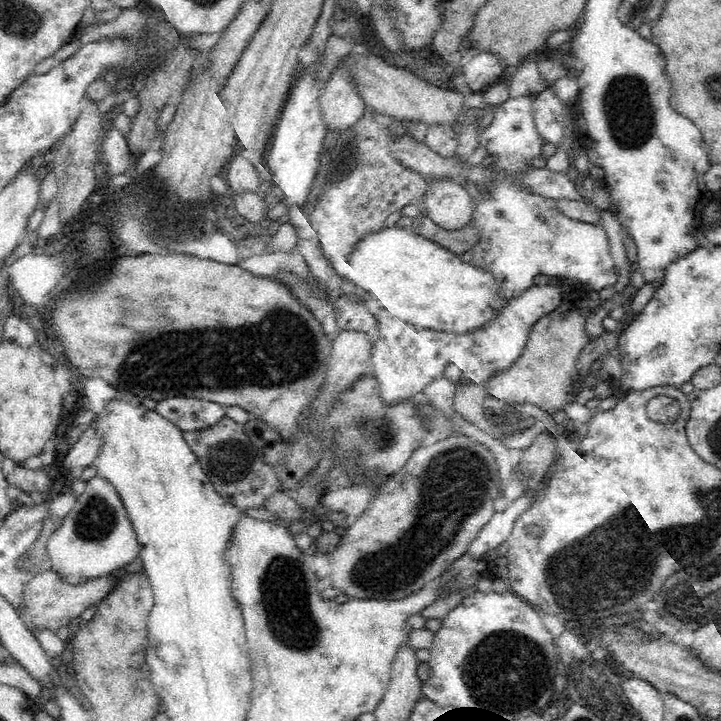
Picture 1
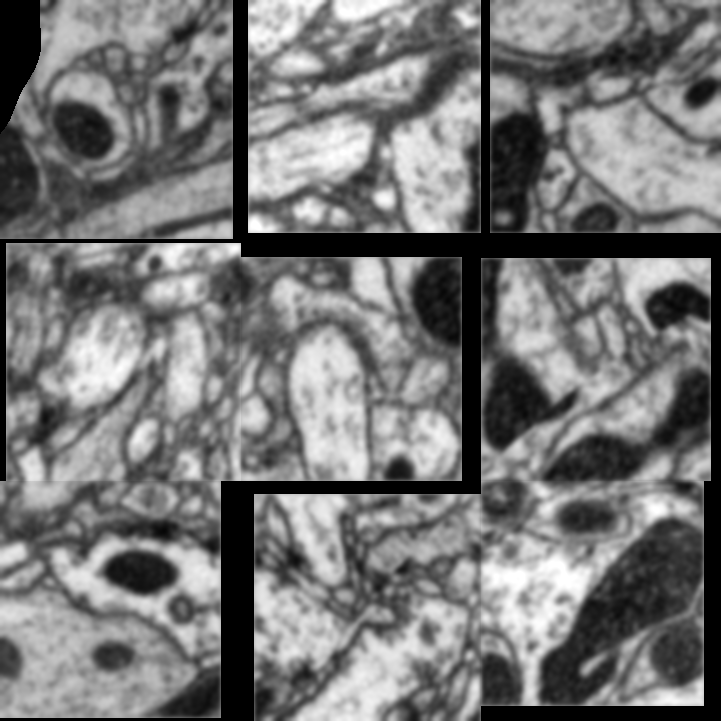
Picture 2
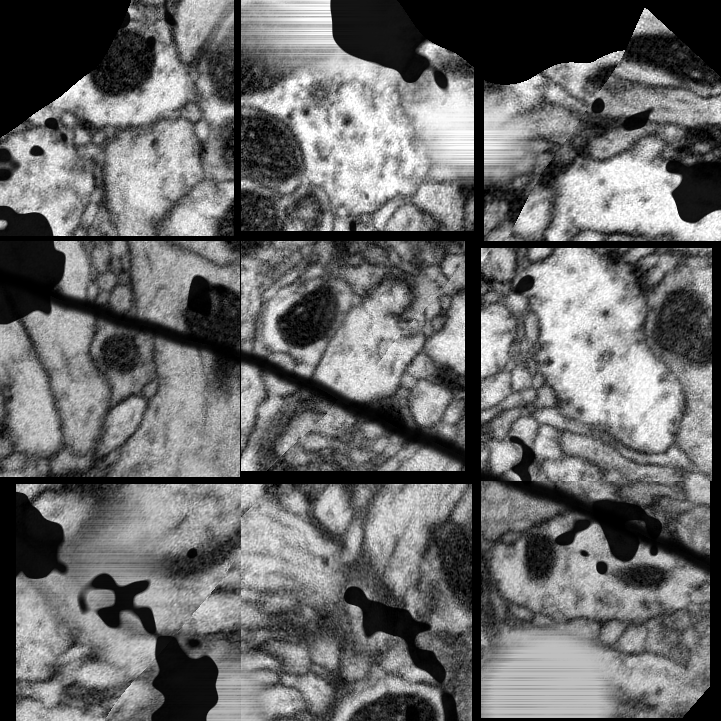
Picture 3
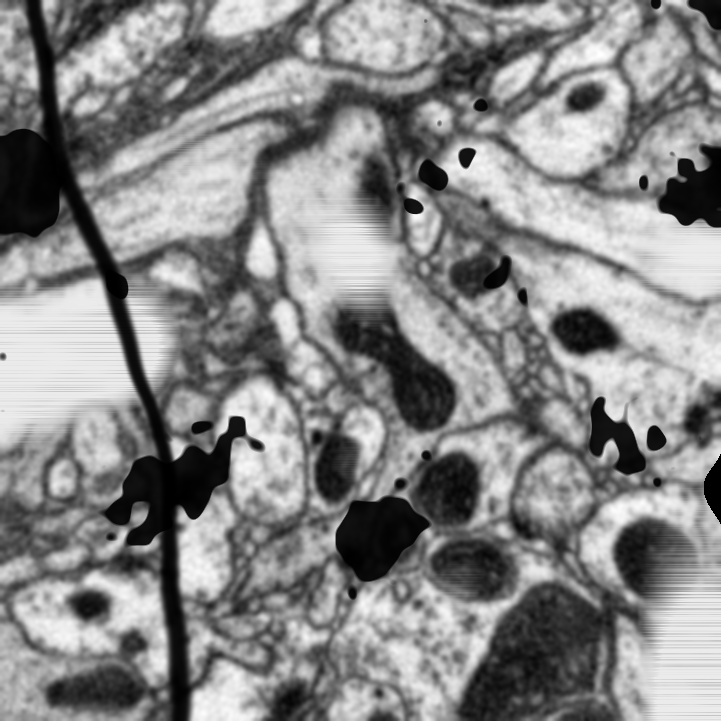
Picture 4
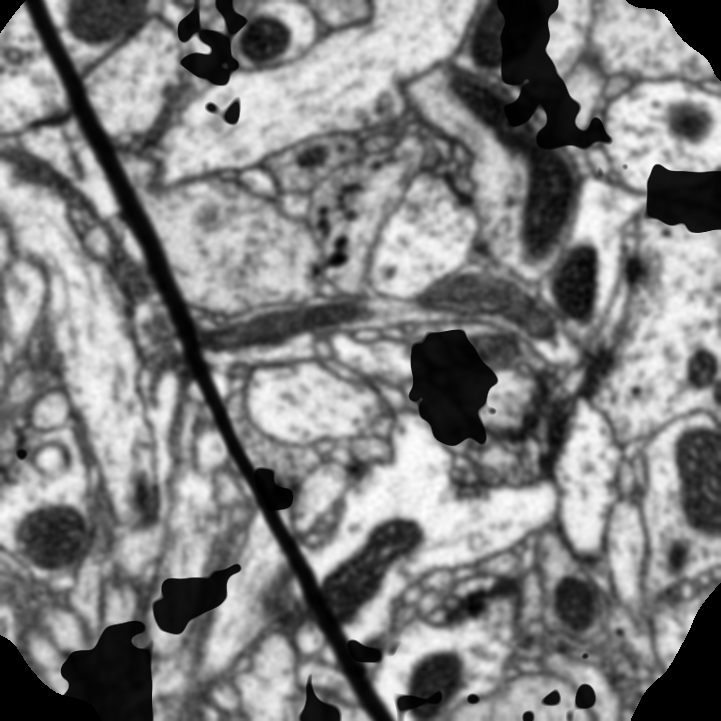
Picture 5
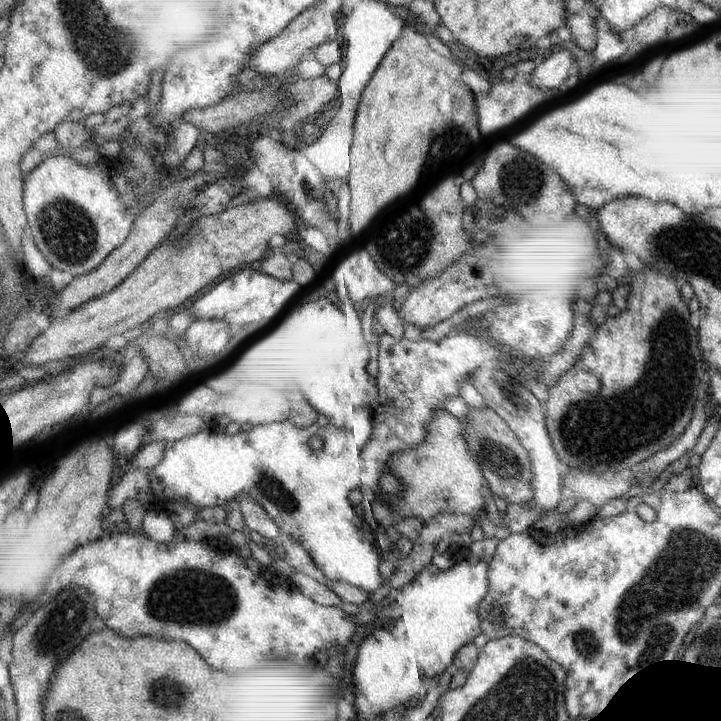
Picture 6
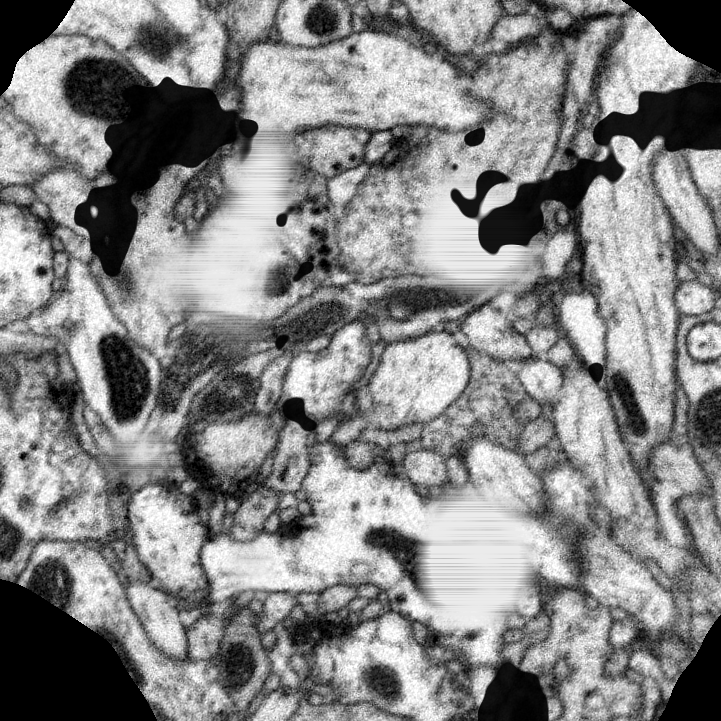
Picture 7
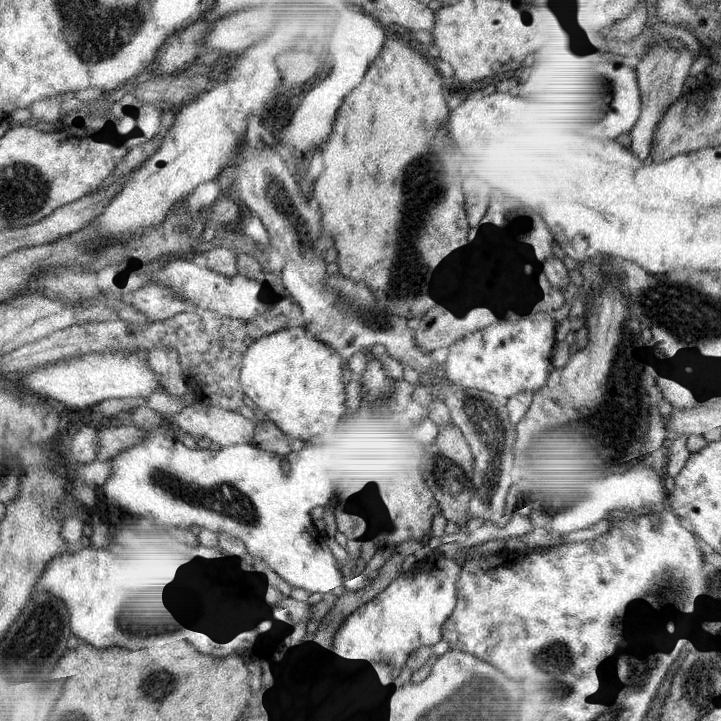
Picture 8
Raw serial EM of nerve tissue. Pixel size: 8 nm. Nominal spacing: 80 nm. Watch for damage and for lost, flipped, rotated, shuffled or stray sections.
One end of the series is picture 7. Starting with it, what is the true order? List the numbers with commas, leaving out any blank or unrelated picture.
7, 5, 8, 6, 1, 2, 4, 3

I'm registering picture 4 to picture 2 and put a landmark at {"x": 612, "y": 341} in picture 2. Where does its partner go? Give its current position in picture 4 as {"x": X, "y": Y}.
{"x": 512, "y": 350}

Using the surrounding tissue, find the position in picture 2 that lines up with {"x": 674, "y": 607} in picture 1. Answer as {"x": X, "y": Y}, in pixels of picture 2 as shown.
{"x": 684, "y": 639}

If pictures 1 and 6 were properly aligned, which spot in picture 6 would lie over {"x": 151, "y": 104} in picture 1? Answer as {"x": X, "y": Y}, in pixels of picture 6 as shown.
{"x": 216, "y": 185}

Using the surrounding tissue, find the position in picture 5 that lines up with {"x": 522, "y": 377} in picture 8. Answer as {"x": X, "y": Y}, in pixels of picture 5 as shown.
{"x": 453, "y": 235}

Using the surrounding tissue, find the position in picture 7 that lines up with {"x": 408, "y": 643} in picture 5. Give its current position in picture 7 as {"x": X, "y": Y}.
{"x": 390, "y": 632}

